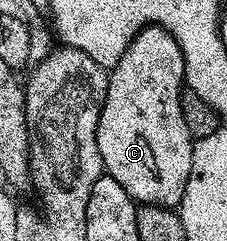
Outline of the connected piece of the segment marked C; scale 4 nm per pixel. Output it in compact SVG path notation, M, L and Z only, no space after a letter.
M160 26L141 29L129 43L129 49L109 72L109 85L99 114L97 141L104 175L115 178L123 190L138 205L158 204L176 209L183 198L183 190L191 174L194 139L183 122L181 94L185 79L185 59L179 42L169 31Z

